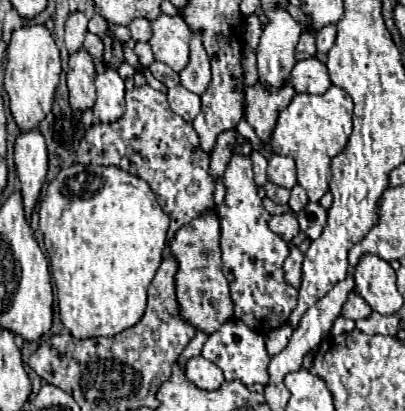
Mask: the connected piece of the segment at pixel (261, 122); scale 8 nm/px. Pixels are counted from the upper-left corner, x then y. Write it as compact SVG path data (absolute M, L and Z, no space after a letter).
M260 80L244 90L246 104L248 104L244 118L256 130L262 142L270 140L280 110L290 104L294 94L296 90L290 86L290 82L284 82L276 92L270 92Z

